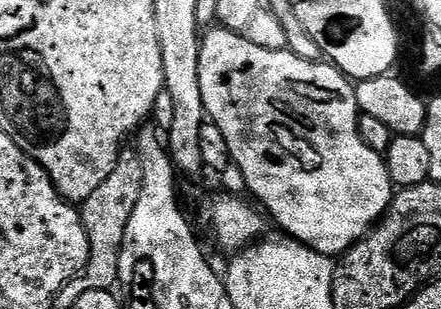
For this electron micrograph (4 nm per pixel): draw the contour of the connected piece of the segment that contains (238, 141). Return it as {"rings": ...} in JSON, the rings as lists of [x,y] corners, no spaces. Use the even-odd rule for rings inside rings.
{"rings":[[[213,27],[209,34],[201,37],[201,54],[199,55],[199,91],[203,91],[203,103],[208,120],[223,131],[223,139],[227,139],[227,147],[233,156],[232,164],[243,171],[246,190],[263,206],[264,212],[277,220],[277,225],[282,229],[282,234],[288,235],[292,240],[299,241],[308,249],[319,251],[323,256],[336,259],[342,253],[346,253],[360,237],[365,236],[387,211],[387,207],[393,201],[395,186],[391,175],[385,166],[382,154],[371,151],[367,143],[357,130],[359,110],[357,107],[357,90],[354,82],[346,77],[336,65],[326,63],[324,60],[308,61],[299,59],[299,55],[289,52],[288,48],[281,50],[268,49],[266,46],[257,46],[251,43],[240,32],[233,32],[222,27]]]}

